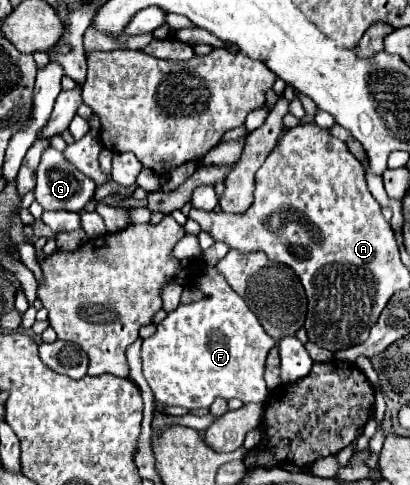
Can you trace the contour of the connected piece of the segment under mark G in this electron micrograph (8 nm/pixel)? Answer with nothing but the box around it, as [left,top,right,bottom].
[34,146,96,210]

